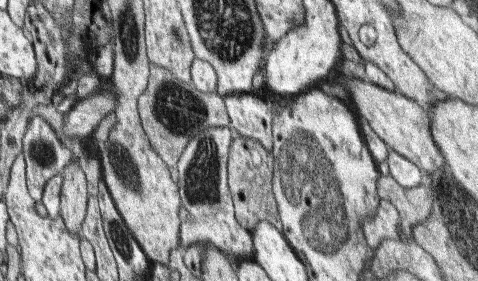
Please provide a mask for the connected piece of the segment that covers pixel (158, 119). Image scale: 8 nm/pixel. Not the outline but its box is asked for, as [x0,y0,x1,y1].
[138,65,230,176]

